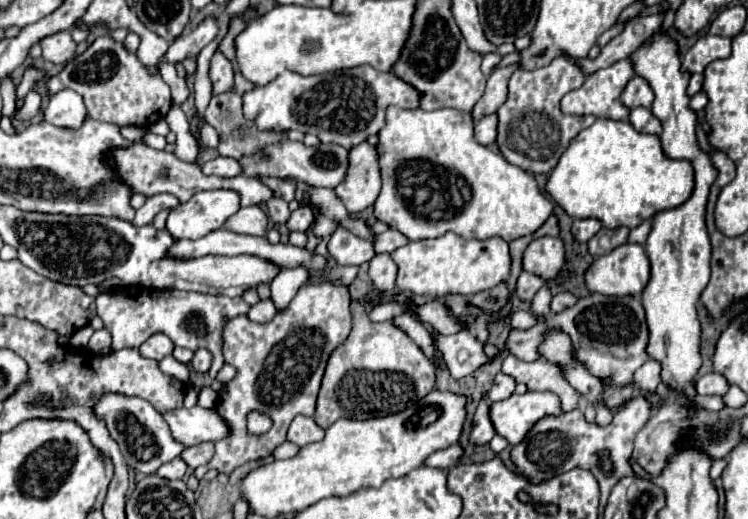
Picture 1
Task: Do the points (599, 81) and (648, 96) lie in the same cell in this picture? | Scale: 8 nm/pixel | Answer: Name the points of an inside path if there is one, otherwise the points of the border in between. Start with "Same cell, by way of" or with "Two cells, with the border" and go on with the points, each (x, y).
Two cells, with the border (631, 109), (622, 104), (620, 96), (622, 95), (622, 92), (624, 91), (626, 84), (628, 84), (628, 82), (635, 75)

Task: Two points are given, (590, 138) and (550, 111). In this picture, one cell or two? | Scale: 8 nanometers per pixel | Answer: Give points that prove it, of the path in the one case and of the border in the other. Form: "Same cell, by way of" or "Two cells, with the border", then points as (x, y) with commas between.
Two cells, with the border (548, 175), (550, 175), (555, 165), (560, 161), (562, 154), (570, 147), (571, 141), (583, 129), (589, 128), (597, 118)

